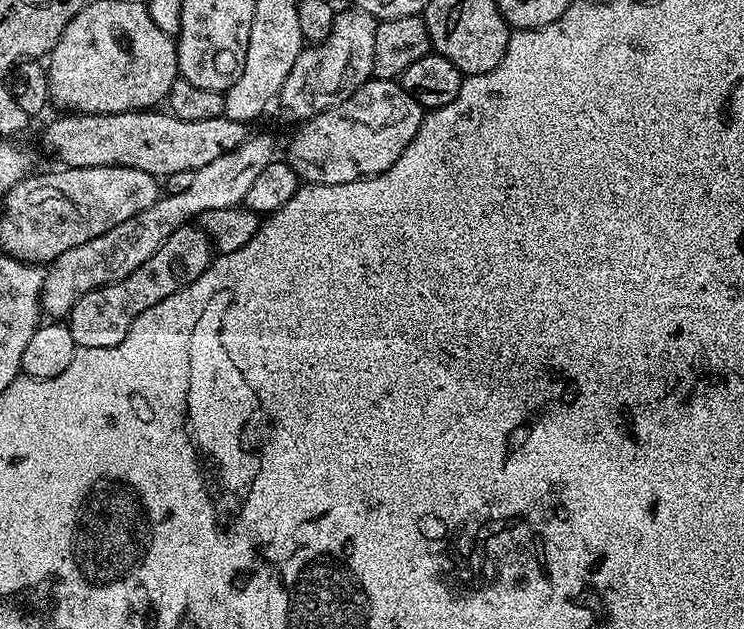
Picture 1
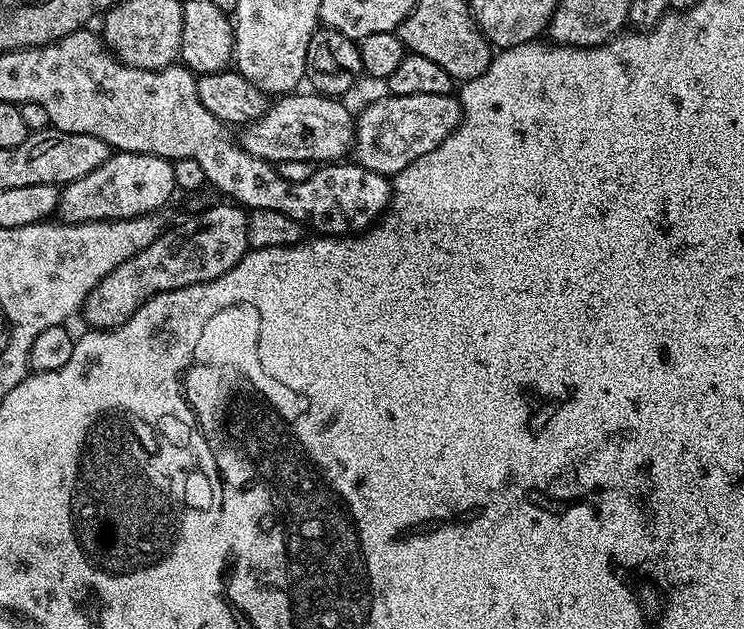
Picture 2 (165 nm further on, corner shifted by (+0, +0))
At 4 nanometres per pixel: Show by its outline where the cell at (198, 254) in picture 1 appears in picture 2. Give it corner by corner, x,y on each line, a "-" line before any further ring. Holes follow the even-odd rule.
235,202
220,203
224,204
216,204
213,208
208,208
205,212
190,217
185,224
180,224
177,228
169,227
160,233
157,240
150,242
150,246
146,246
146,250
126,258
126,262
122,262
122,266
110,270
110,274
106,274
106,278
102,278
102,282
98,282
98,286
94,286
94,290
90,290
84,303
82,317
84,316
85,322
92,327
89,329
111,330
116,328
119,324
125,324
147,300
154,298
156,293
210,282
214,278
226,274
226,270
238,266
240,259
250,250
248,247
248,212

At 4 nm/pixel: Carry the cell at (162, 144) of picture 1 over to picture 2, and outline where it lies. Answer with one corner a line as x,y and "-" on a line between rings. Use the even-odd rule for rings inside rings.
311,90
284,94
277,102
269,103
268,111
254,122
243,125
238,132
238,143
254,158
262,158
273,166
282,162
340,162
353,151
356,122
340,98
322,96

